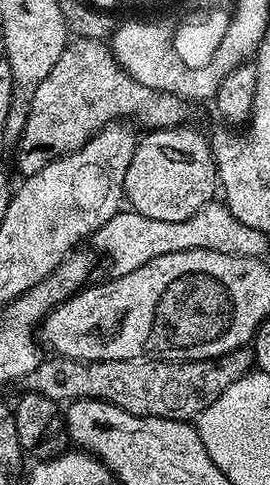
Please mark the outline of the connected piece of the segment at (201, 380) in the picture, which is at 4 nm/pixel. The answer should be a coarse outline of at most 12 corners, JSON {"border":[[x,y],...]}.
{"border":[[250,349],[203,362],[44,357],[17,386],[191,422],[245,375]]}

